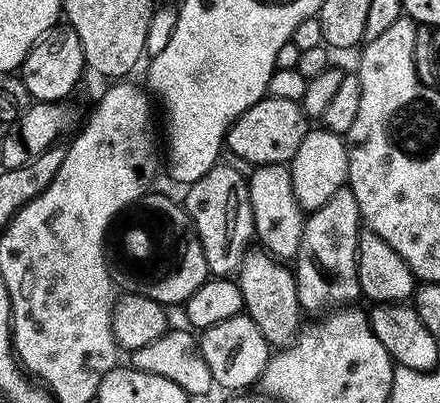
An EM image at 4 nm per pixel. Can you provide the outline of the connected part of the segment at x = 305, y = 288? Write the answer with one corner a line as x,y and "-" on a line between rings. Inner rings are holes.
348,187
335,191
323,207
306,216
300,251
295,258
298,299
306,314
324,314
334,307
349,307
361,297
357,248
361,242
363,222
355,191

